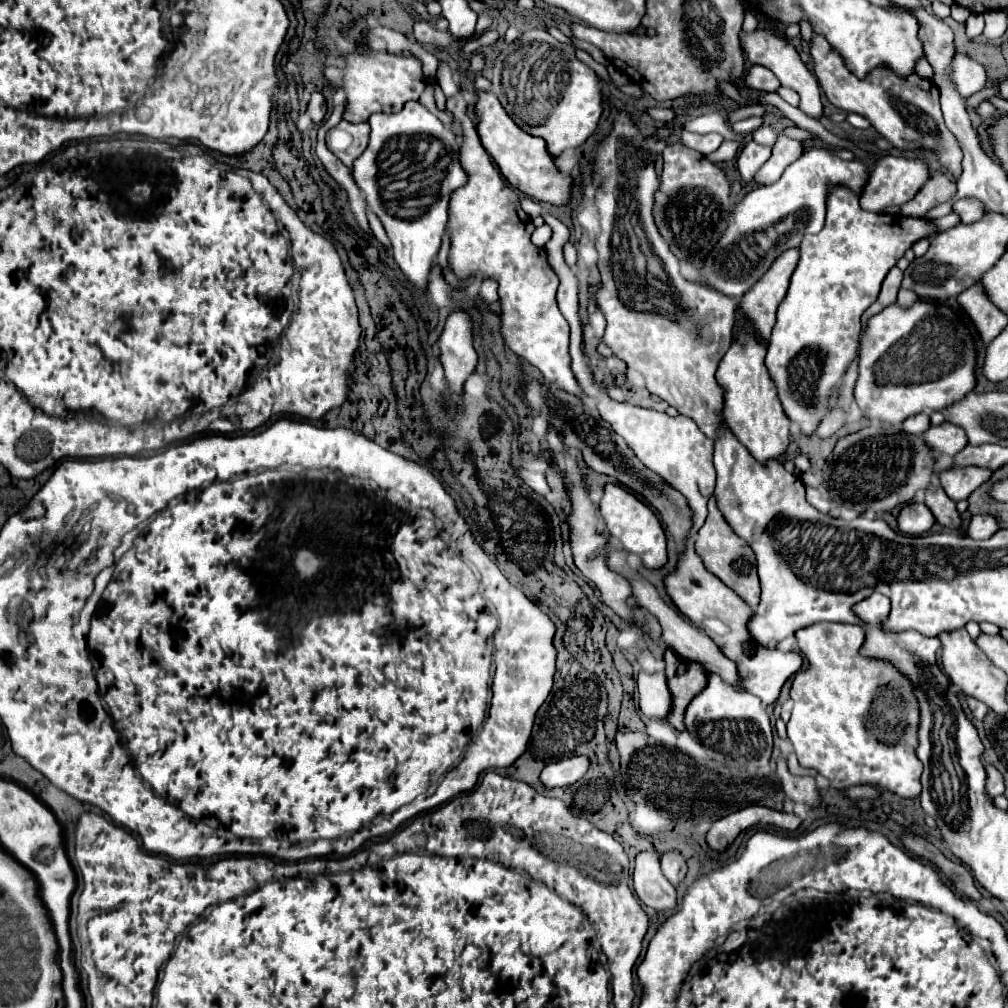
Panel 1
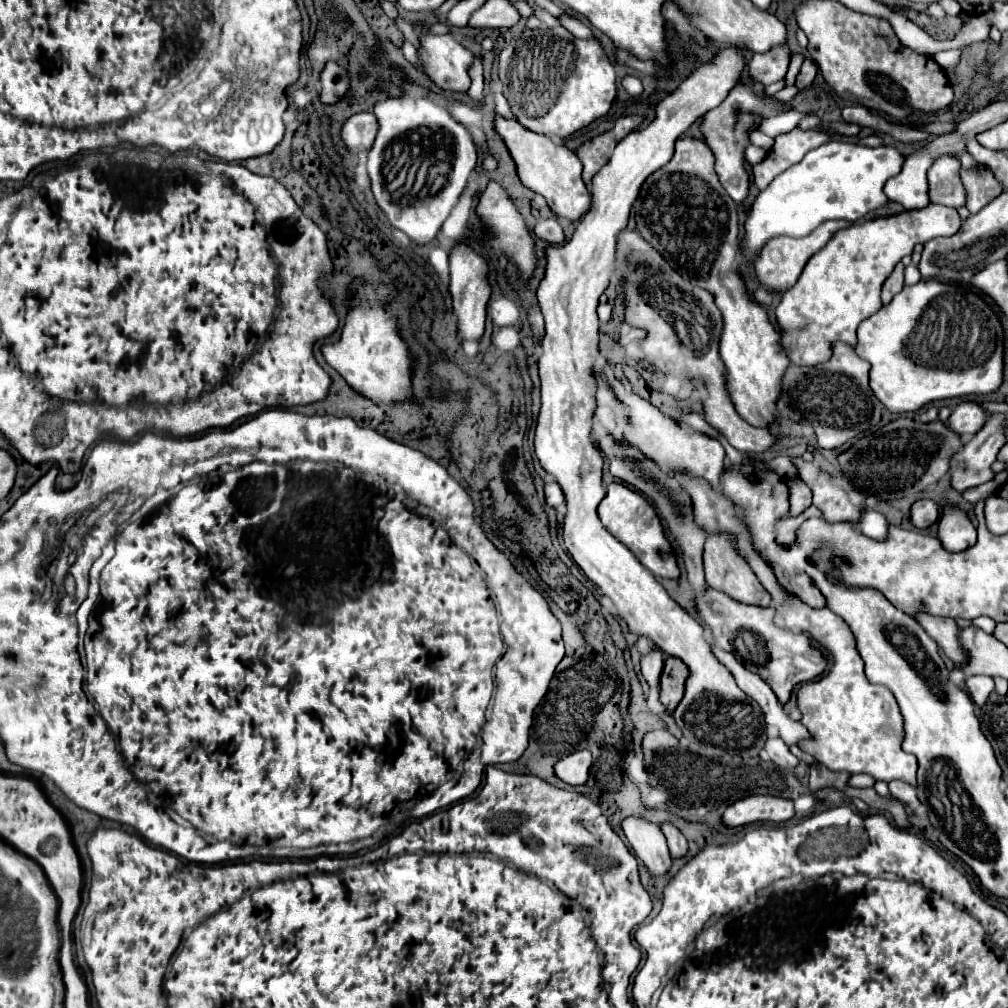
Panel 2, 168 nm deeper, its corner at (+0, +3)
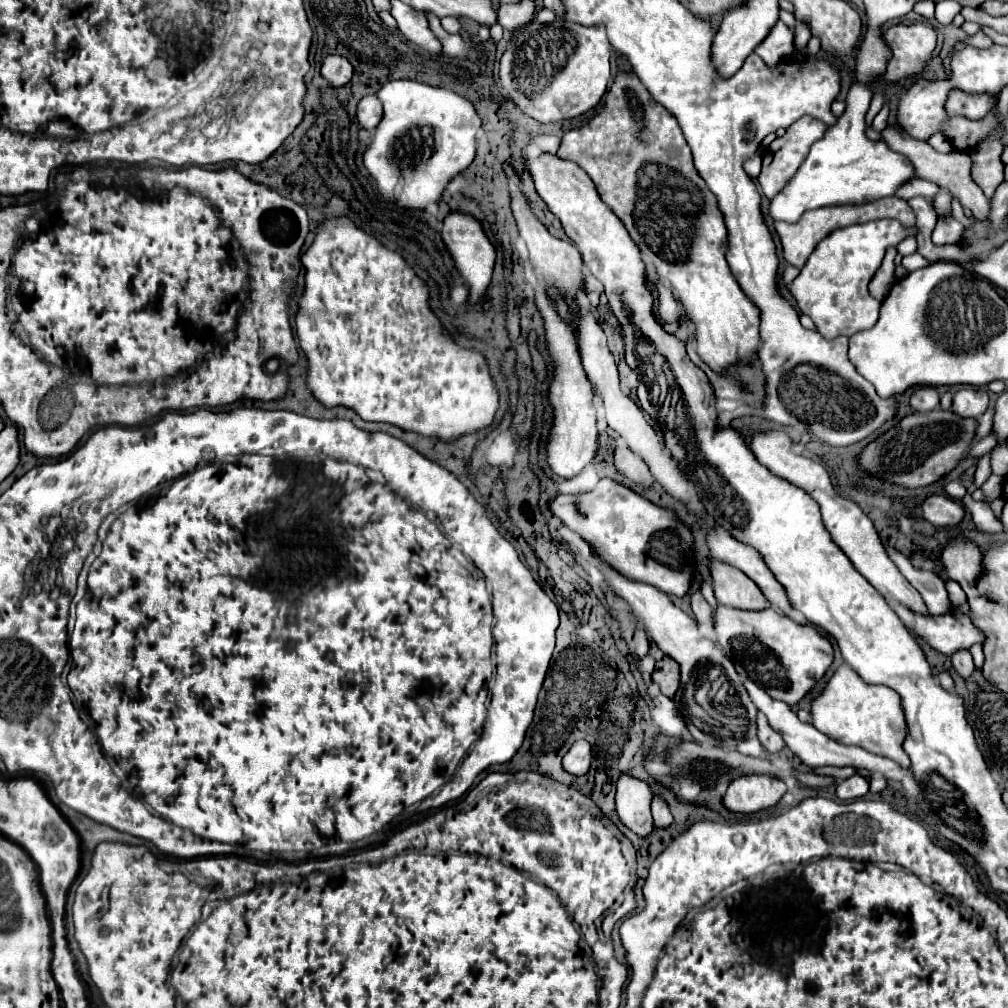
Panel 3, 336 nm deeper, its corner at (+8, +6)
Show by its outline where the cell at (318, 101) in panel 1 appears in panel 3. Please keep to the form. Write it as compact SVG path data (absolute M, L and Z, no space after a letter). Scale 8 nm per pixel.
M326 55L320 73L330 87L340 89L348 85L348 81L352 79L352 65L342 55Z

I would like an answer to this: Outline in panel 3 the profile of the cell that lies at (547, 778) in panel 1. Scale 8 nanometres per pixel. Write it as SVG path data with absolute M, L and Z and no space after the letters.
M576 741L564 755L562 765L570 775L586 775L592 761L592 745L588 741Z

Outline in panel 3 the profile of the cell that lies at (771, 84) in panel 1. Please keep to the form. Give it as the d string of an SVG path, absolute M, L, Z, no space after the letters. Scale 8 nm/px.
M778 21L772 27L772 31L768 33L766 41L760 43L756 53L762 57L762 61L766 65L778 65L782 59L786 59L794 53L792 41L794 41L794 33L782 21Z

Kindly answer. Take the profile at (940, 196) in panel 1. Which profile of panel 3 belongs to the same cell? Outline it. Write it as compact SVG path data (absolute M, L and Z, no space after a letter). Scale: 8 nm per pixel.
M886 127L882 131L882 139L888 143L888 147L892 151L896 151L896 153L900 153L900 155L904 155L904 157L908 157L912 161L912 165L916 169L916 175L920 179L932 181L932 183L940 185L940 189L946 189L952 197L956 197L960 201L962 207L968 207L976 219L986 219L988 217L988 211L990 211L988 209L990 207L988 199L984 197L980 187L970 177L970 165L972 163L970 163L970 157L966 153L956 153L956 151L948 153L948 155L938 153L938 151L934 151L928 145L928 141L920 141L920 139L908 137L908 133L904 133L904 131L896 129L896 127Z

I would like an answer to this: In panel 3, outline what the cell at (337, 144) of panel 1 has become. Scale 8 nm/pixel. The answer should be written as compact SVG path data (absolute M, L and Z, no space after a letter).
M368 95L358 103L356 119L360 129L366 129L366 131L372 131L378 125L378 121L382 119L382 105L376 99L376 95Z

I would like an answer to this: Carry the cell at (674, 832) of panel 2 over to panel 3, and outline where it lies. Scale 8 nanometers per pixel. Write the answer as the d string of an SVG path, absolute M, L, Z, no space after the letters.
M660 797L652 799L652 817L654 817L654 827L658 829L668 829L672 825L672 813Z

